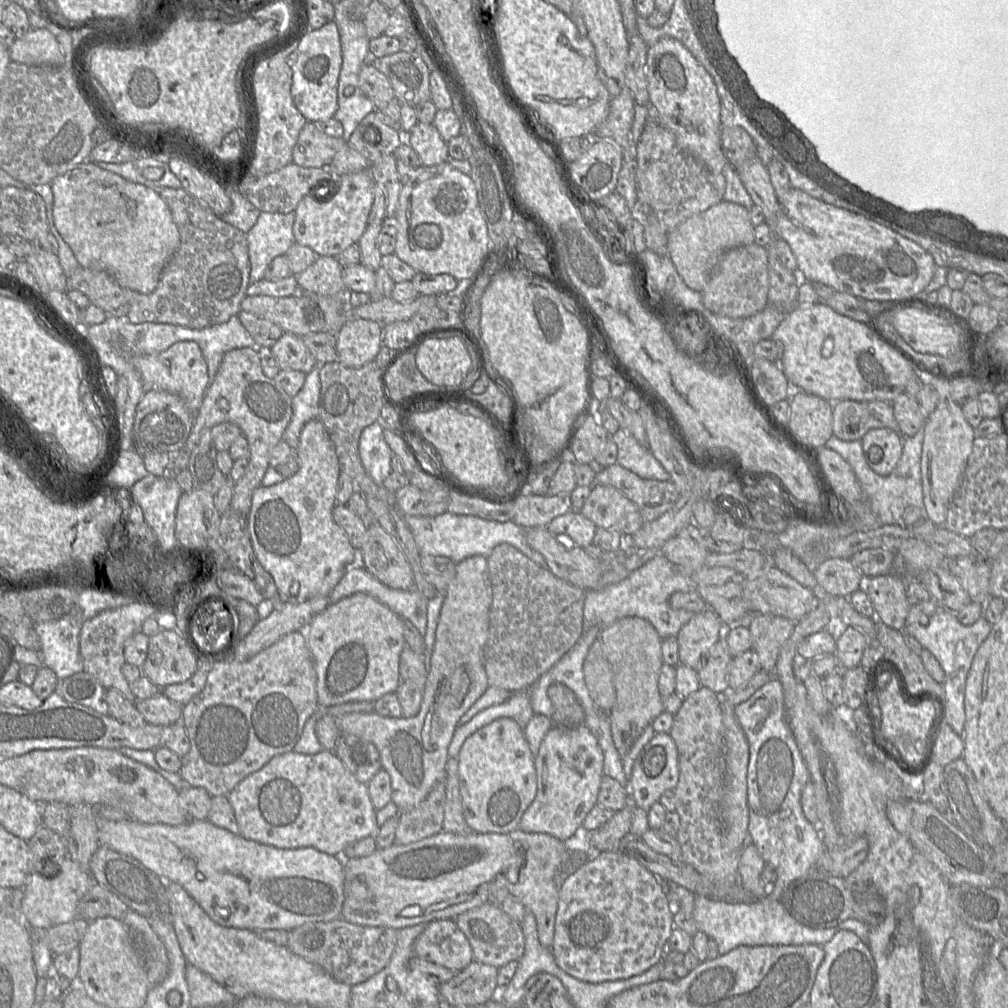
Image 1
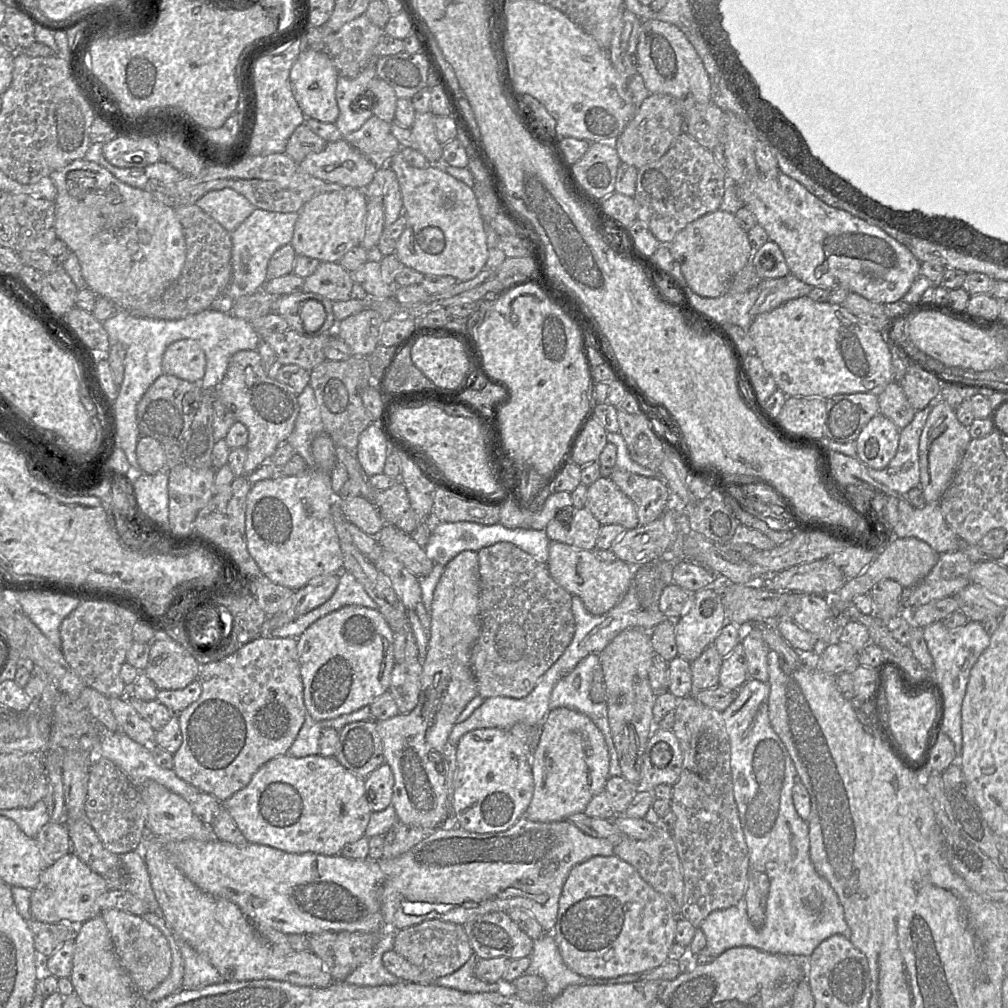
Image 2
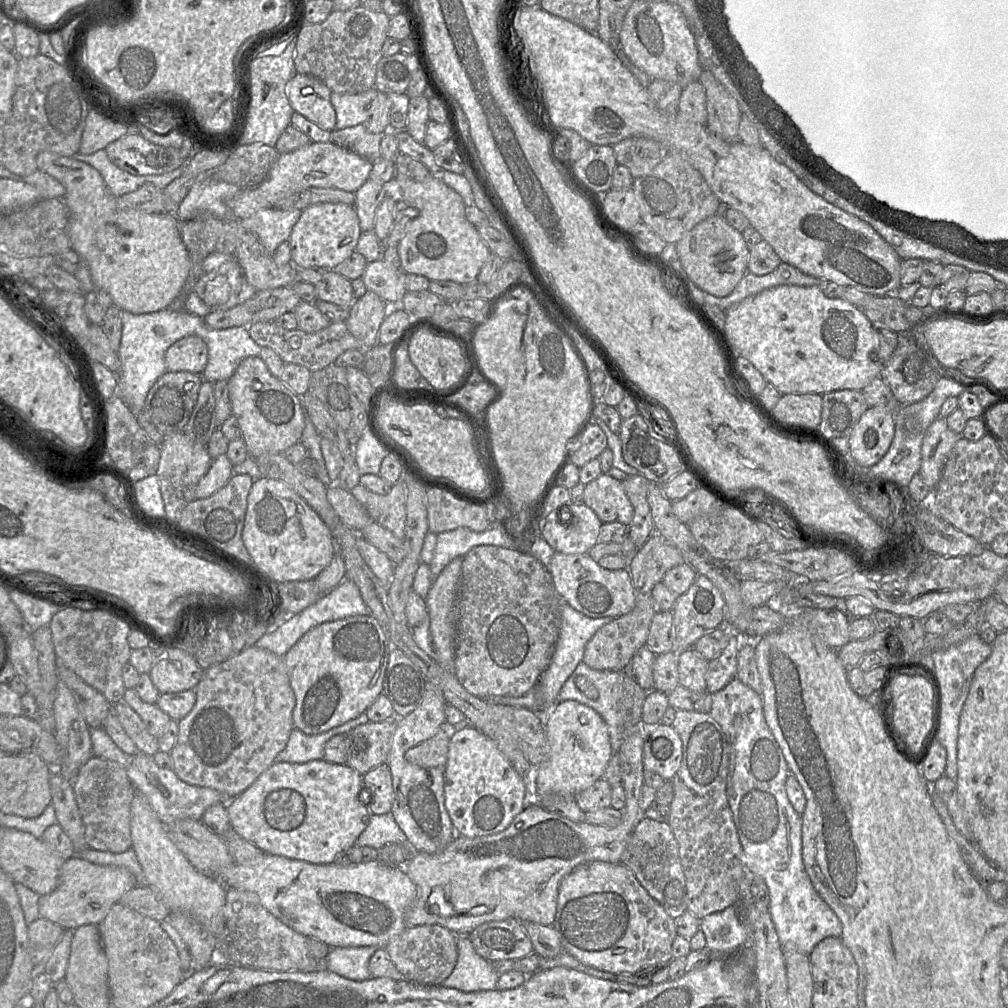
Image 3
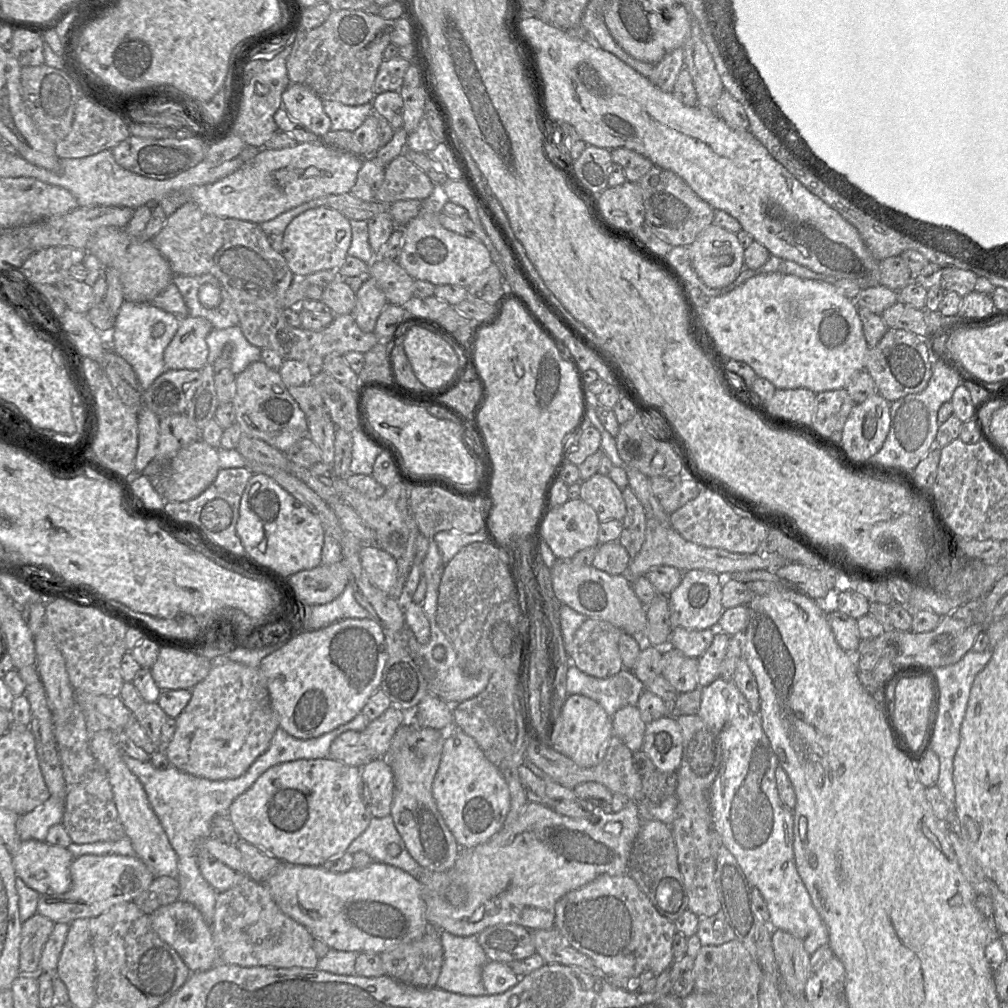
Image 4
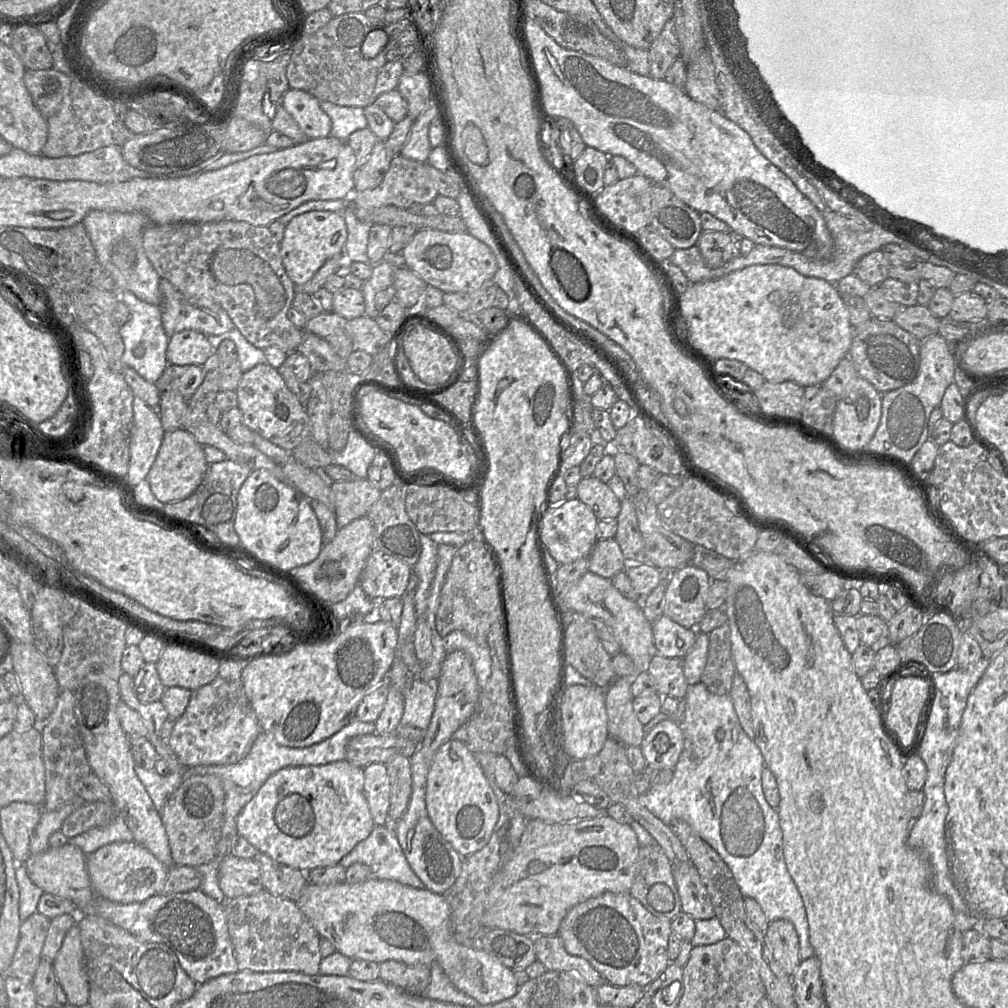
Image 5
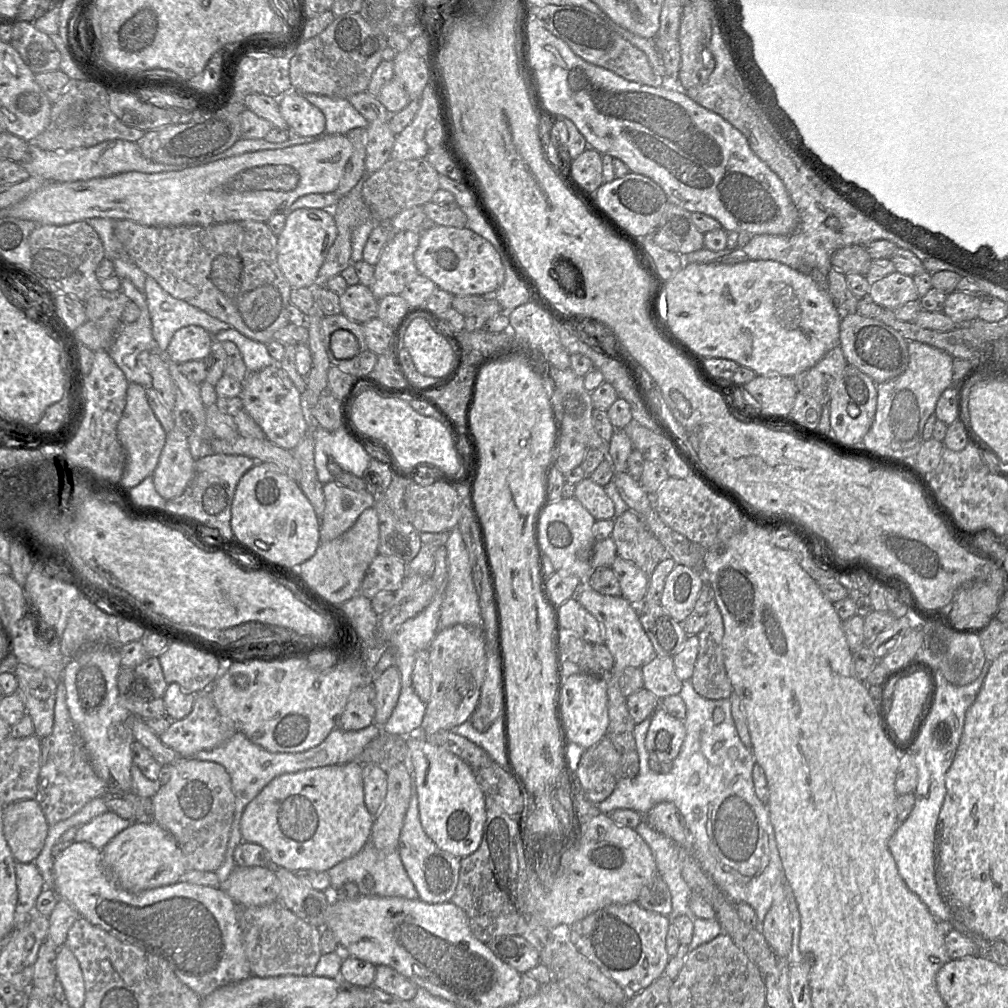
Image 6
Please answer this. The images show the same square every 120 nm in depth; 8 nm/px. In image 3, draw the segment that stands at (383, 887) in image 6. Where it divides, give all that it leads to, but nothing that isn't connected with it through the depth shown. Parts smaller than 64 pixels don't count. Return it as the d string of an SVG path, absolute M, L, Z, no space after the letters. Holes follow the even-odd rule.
M392 812L383 815L372 814L368 826L358 837L355 845L360 848L369 846L378 850L390 843L403 845L411 855L416 852L396 823Z

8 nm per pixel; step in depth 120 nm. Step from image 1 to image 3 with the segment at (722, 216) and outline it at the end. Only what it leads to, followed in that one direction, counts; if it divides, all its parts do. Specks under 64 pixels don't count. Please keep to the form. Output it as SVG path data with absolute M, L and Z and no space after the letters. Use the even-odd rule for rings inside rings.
M711 216L688 231L677 243L681 265L689 279L701 290L716 296L728 296L748 272L749 249L742 233L722 216Z

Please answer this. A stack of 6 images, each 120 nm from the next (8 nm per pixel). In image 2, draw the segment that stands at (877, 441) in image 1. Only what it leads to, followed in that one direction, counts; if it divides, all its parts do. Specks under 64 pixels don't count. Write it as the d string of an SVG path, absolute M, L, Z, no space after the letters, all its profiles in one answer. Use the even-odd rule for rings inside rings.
M882 414L874 416L855 440L860 461L873 469L886 468L894 458L900 437L900 429Z

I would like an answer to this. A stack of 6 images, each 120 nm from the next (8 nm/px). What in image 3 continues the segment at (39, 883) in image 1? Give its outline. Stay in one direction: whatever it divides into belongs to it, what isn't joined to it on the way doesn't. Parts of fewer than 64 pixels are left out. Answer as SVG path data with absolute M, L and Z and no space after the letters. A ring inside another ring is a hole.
M73 855L63 862L56 888L39 897L38 912L40 917L68 930L85 924L98 925L111 907L136 885L134 876L126 868L93 864Z

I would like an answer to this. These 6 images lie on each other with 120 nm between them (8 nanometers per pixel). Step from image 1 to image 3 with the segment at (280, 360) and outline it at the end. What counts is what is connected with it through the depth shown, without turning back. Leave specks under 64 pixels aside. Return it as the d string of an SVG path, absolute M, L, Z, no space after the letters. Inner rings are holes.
M275 321L252 323L247 329L250 337L260 347L269 347L284 363L301 365L311 372L336 362L348 349L362 349L361 343L348 330L345 321L330 323L326 328L314 333L306 333L299 329L287 330Z

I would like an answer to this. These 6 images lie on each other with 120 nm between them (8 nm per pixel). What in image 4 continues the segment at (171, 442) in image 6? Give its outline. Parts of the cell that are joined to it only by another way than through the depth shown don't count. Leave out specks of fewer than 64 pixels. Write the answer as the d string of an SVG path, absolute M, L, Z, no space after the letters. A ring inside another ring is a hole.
M200 438L180 449L157 475L148 477L153 488L165 502L184 502L204 492L213 483L220 469L217 449Z

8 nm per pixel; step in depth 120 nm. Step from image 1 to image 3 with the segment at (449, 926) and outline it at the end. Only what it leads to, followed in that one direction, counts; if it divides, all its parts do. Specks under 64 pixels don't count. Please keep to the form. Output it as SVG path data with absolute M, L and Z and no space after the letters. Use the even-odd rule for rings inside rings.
M437 924L417 925L415 927L406 927L406 929L403 932L401 932L399 935L389 940L385 944L384 949L388 953L391 961L394 963L397 970L402 974L403 979L421 984L421 985L441 985L441 983L451 974L457 962L457 958L458 958L457 936L467 936L467 935L456 935L452 931L448 930L447 928L444 928Z

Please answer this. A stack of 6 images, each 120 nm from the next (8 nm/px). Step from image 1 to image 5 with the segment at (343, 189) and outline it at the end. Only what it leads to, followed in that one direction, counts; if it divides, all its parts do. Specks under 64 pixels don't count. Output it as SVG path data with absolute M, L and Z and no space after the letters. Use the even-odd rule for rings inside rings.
M312 210L292 218L284 228L279 250L287 276L296 286L308 282L318 269L336 254L342 254L347 226L341 212Z

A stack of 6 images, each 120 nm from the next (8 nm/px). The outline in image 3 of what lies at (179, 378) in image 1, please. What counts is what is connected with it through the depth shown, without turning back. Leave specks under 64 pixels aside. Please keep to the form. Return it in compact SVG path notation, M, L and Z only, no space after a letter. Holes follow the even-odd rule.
M195 335L177 340L165 353L165 367L169 372L190 372L201 375L207 362L207 345Z

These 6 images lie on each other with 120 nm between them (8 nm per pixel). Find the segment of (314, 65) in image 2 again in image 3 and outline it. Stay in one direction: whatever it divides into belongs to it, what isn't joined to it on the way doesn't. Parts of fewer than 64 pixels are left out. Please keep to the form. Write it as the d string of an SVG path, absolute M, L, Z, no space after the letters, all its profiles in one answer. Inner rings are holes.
M296 73L286 84L286 95L294 112L328 131L335 130L336 124L331 93L325 83L312 75Z

